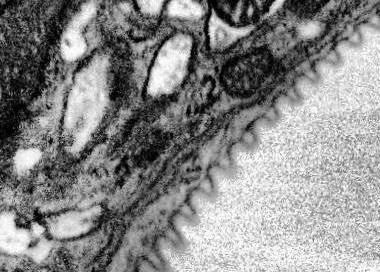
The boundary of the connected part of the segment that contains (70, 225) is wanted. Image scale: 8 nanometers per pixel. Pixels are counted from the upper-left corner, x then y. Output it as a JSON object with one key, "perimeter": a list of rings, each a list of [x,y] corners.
{"perimeter":[[[96,204],[88,210],[66,210],[48,218],[42,218],[46,222],[46,232],[52,238],[70,240],[90,234],[100,226],[102,216],[106,214],[106,208],[102,204]]]}

